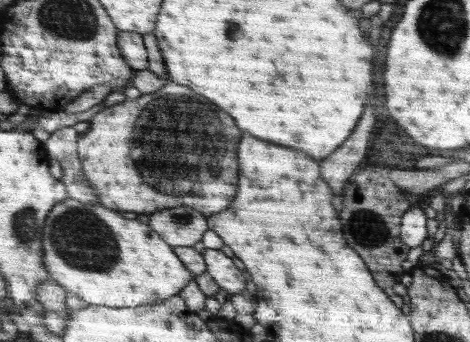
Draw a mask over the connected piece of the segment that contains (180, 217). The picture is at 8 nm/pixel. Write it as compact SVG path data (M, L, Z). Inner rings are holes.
M192 206L154 213L150 216L150 225L174 247L193 247L211 229L209 217Z

